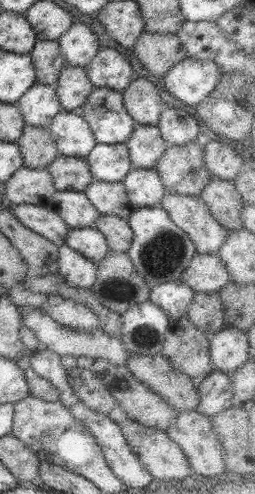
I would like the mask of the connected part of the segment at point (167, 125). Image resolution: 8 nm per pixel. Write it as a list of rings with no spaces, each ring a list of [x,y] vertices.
[[[164,107],[156,124],[161,138],[171,144],[185,144],[195,140],[200,132],[195,119],[191,118],[182,108]]]

